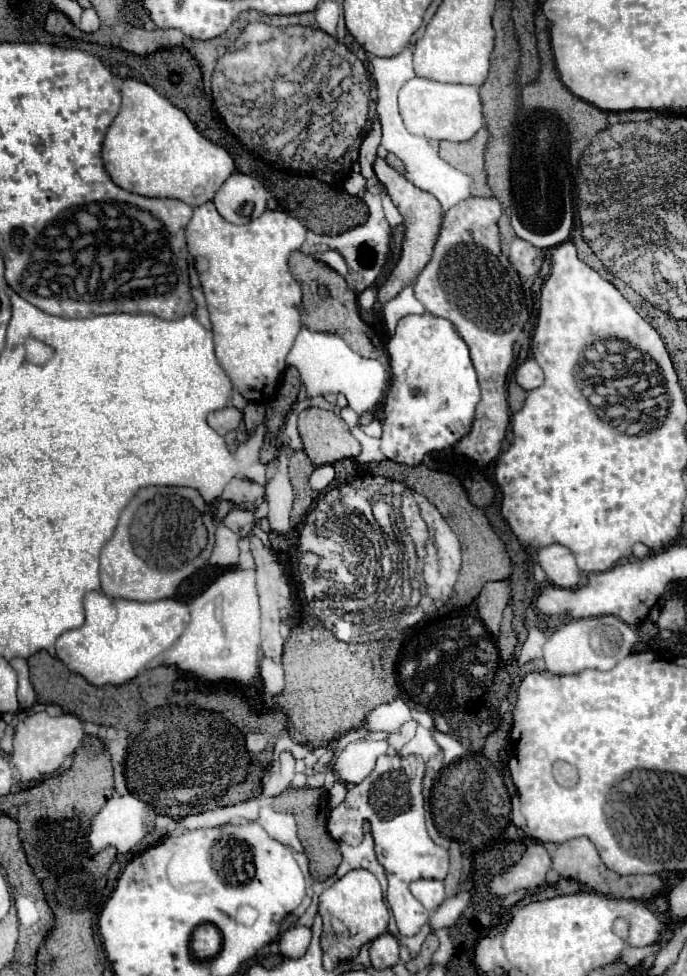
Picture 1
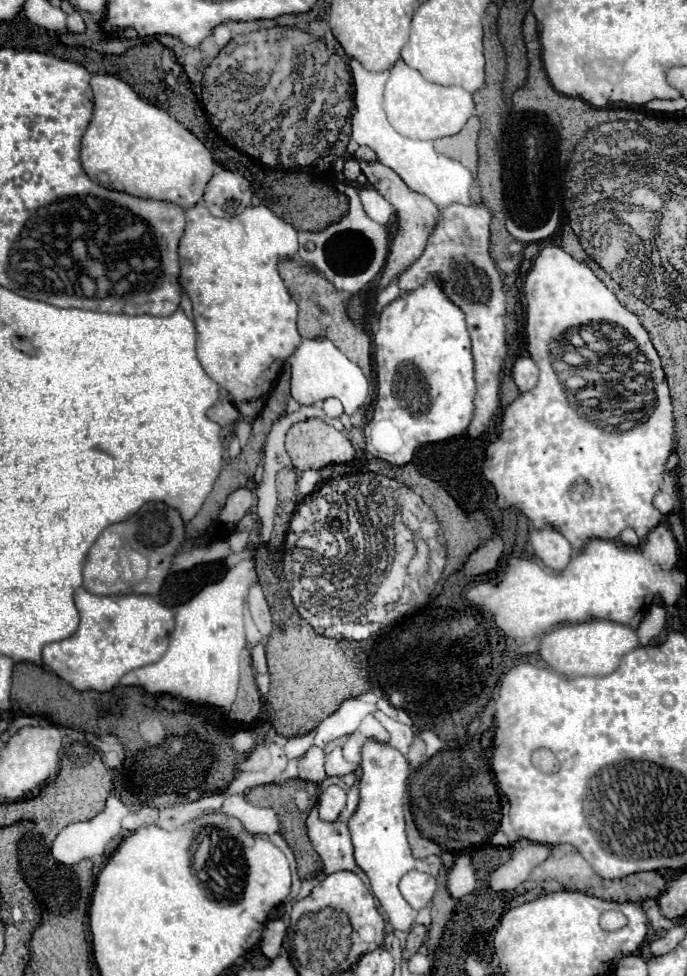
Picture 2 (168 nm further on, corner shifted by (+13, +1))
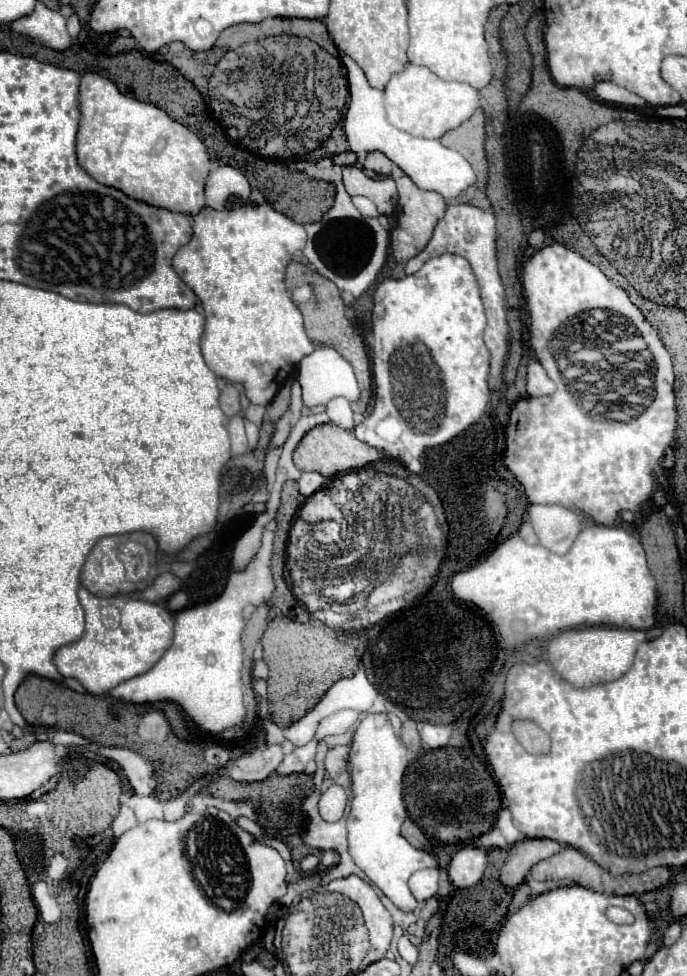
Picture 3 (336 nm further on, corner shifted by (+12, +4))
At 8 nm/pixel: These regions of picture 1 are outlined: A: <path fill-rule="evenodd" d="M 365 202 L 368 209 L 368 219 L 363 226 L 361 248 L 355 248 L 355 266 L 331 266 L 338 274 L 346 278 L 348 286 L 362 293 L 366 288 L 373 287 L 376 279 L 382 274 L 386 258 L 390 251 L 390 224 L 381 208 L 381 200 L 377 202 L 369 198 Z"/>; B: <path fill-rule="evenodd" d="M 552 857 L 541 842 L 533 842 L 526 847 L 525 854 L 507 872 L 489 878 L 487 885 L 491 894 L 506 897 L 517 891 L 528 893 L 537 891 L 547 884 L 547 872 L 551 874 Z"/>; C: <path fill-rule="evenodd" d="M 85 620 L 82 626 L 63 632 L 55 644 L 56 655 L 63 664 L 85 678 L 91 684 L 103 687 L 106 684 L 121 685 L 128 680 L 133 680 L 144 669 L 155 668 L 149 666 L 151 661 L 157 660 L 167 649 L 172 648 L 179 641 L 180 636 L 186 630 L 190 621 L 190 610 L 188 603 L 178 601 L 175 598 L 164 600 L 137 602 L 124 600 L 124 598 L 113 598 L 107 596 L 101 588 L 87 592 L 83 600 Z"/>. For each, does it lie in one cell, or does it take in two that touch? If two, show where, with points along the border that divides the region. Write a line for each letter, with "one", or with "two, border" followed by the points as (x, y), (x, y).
A: one
B: one
C: one

